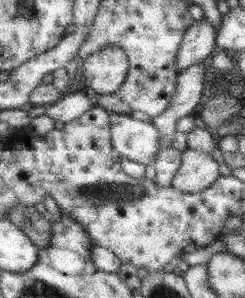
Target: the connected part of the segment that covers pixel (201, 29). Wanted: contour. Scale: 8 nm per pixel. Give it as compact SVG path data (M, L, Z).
M203 16L200 21L194 22L184 36L182 48L178 52L176 63L180 70L202 61L209 61L210 54L218 48L216 38L218 38L218 29L208 18Z

